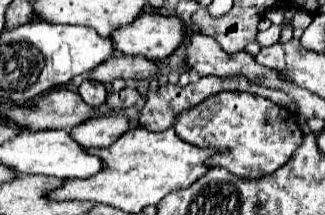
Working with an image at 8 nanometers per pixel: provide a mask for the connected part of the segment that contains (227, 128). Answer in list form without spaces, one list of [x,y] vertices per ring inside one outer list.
[[[239,91],[217,93],[215,97],[203,101],[203,105],[183,111],[181,117],[177,117],[173,129],[183,141],[191,145],[213,147],[219,151],[219,155],[207,161],[207,165],[225,167],[243,179],[259,179],[283,167],[305,137],[295,113],[275,105],[265,97]]]

